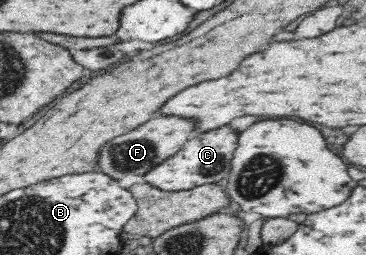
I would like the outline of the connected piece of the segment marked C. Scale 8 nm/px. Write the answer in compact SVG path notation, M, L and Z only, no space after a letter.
M230 126L197 132L182 145L176 154L144 174L144 182L162 192L192 190L196 186L220 182L230 174L231 160L237 147L236 138L238 136L232 132Z

